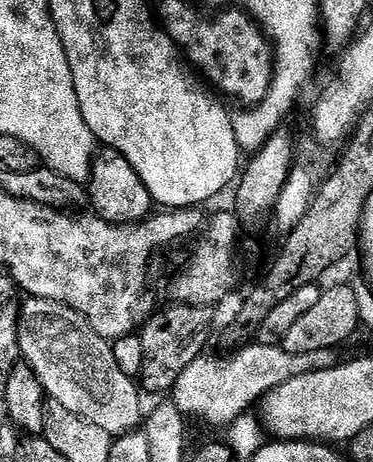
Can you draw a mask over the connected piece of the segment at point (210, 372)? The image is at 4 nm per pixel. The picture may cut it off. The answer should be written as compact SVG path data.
M260 343L243 345L228 355L221 355L225 357L202 355L193 360L191 367L187 367L183 375L179 375L171 390L171 401L186 418L198 417L209 425L227 427L240 413L250 412L265 394L287 383L287 379L295 379L295 375L307 375L311 371L332 368L338 364L337 355L331 349L288 353L281 345Z

